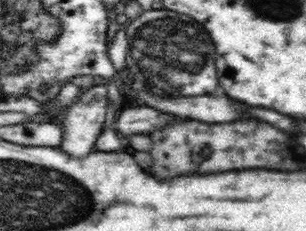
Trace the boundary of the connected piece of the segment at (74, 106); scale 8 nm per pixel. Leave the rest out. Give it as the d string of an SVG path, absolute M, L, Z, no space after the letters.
M106 85L90 86L70 105L62 123L64 136L60 149L70 155L86 156L94 150L94 142L104 130L108 97Z

